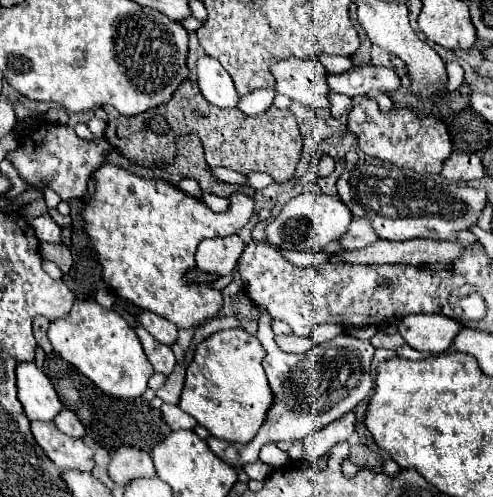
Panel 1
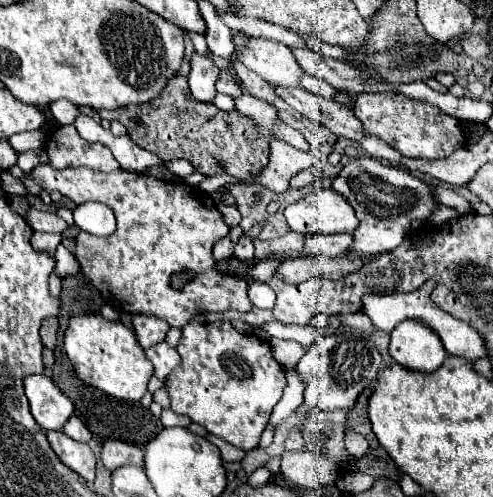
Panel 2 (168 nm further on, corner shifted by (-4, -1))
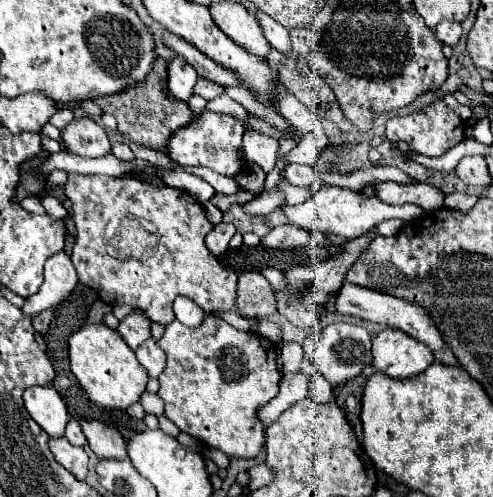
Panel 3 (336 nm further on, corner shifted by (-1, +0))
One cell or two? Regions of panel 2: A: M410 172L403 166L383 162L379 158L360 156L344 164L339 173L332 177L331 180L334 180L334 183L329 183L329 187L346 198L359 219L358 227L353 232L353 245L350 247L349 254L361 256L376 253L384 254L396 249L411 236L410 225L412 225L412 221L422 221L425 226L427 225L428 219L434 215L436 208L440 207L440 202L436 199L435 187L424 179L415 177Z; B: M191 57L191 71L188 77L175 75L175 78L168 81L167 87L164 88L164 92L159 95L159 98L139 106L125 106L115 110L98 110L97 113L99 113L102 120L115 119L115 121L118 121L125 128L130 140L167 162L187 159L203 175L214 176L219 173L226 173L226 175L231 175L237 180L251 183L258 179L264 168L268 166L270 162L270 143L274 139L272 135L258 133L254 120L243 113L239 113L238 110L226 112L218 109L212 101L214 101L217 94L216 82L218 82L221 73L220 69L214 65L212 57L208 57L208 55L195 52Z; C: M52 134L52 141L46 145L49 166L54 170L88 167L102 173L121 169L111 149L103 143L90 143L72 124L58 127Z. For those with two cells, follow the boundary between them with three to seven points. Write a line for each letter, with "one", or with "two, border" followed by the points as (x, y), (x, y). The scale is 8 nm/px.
A: one
B: two, border (187, 77), (189, 91), (196, 98), (211, 102)
C: one

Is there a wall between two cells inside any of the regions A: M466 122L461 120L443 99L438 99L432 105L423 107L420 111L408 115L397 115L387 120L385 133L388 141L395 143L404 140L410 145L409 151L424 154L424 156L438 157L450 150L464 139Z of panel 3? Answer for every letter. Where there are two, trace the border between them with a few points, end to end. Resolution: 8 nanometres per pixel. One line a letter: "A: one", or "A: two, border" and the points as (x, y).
A: one

